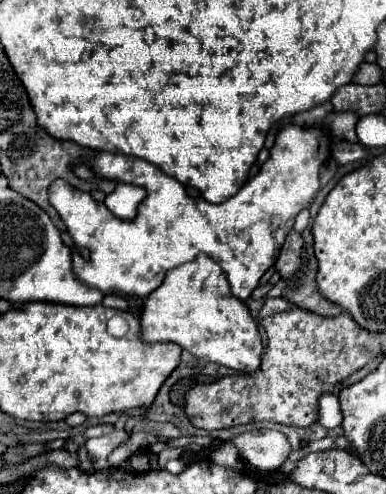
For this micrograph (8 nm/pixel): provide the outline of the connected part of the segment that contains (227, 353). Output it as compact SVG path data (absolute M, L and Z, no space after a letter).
M197 255L193 261L171 269L159 289L145 299L139 323L145 343L177 343L203 361L243 373L257 371L261 365L263 343L257 323L249 307L233 297L221 263L209 255Z

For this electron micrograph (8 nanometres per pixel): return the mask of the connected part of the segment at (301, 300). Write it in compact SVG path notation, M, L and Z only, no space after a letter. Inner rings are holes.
M307 227L303 233L305 245L303 245L303 253L301 253L301 269L295 275L293 281L287 283L285 291L283 291L283 299L287 299L289 303L311 311L311 313L319 313L323 317L335 317L339 315L343 309L331 301L327 301L325 297L321 297L315 275L317 275L317 259L313 255L313 235L311 235L311 227Z

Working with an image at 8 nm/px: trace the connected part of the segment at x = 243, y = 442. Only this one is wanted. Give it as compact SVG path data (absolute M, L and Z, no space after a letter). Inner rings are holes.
M255 429L241 433L233 439L233 443L239 447L243 461L247 461L257 471L273 471L281 467L281 463L291 453L289 439L273 429Z

